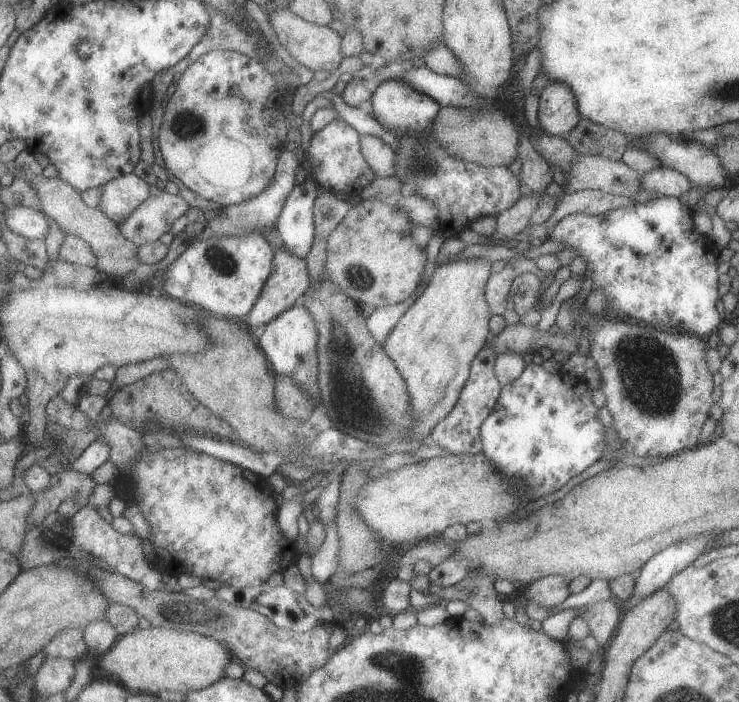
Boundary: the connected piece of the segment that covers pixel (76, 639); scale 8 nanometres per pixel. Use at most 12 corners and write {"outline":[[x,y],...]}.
{"outline":[[67,629],[45,647],[47,659],[77,663],[88,651],[83,629]]}

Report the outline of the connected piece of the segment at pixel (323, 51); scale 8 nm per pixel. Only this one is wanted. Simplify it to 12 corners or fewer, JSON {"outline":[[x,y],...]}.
{"outline":[[293,9],[266,12],[278,42],[311,71],[339,68],[344,36]]}

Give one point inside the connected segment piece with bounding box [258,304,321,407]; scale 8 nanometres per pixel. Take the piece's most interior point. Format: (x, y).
(291, 342)

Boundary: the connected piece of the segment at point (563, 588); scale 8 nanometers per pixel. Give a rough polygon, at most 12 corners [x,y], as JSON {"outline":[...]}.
{"outline":[[546,576],[524,592],[529,603],[559,608],[571,594],[562,576]]}

